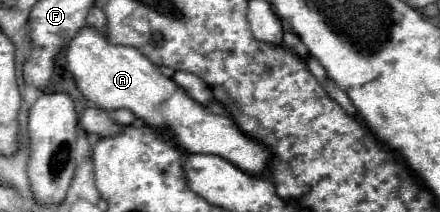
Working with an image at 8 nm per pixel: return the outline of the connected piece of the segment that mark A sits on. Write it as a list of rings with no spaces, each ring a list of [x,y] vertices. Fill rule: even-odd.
[[[84,26],[66,44],[64,52],[68,70],[86,100],[104,110],[128,108],[154,128],[170,128],[178,140],[178,146],[188,154],[214,154],[248,174],[266,172],[266,162],[270,158],[266,146],[242,134],[230,116],[210,114],[206,108],[194,102],[176,82],[172,82],[172,78],[160,74],[160,70],[136,48],[110,44],[100,30]]]

